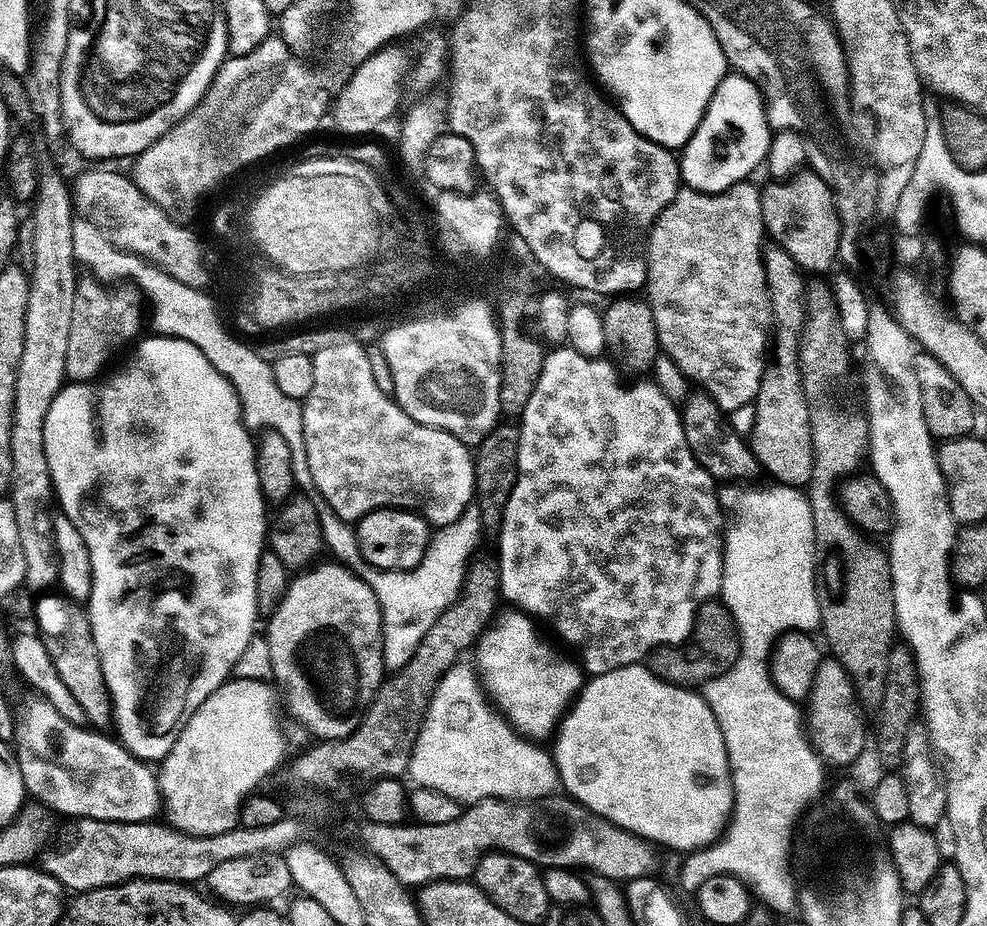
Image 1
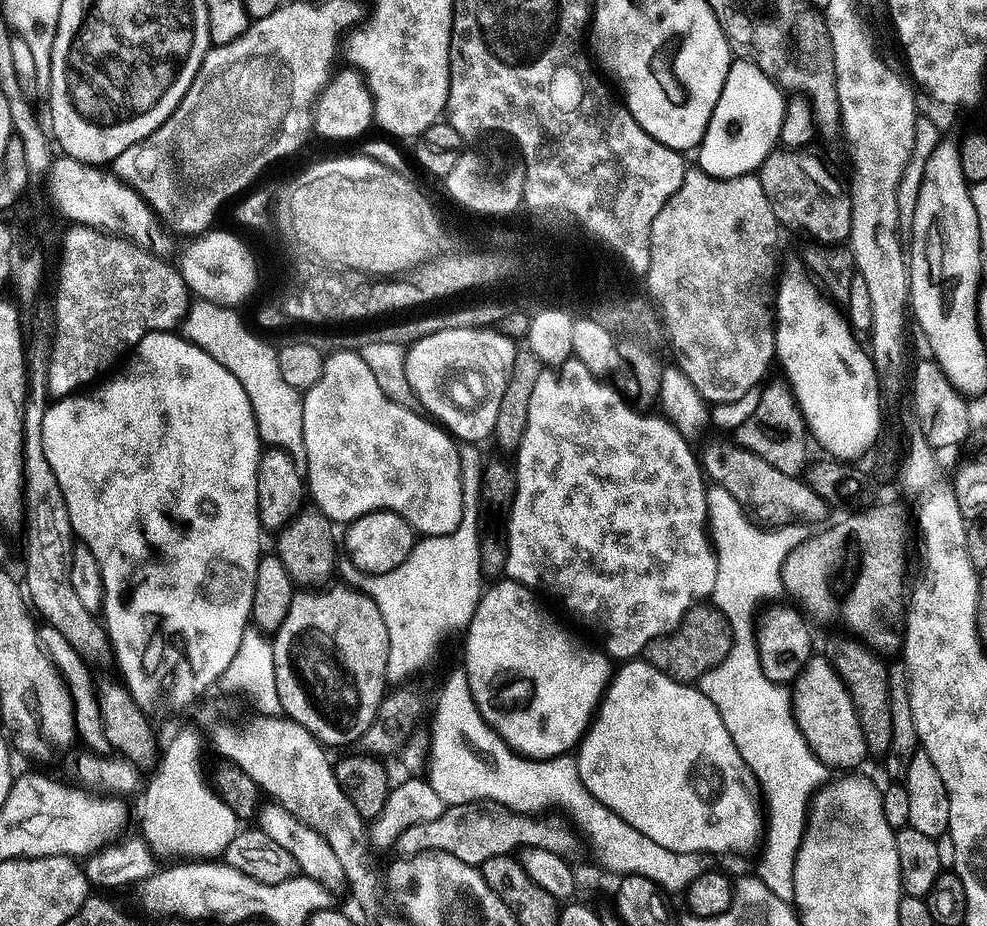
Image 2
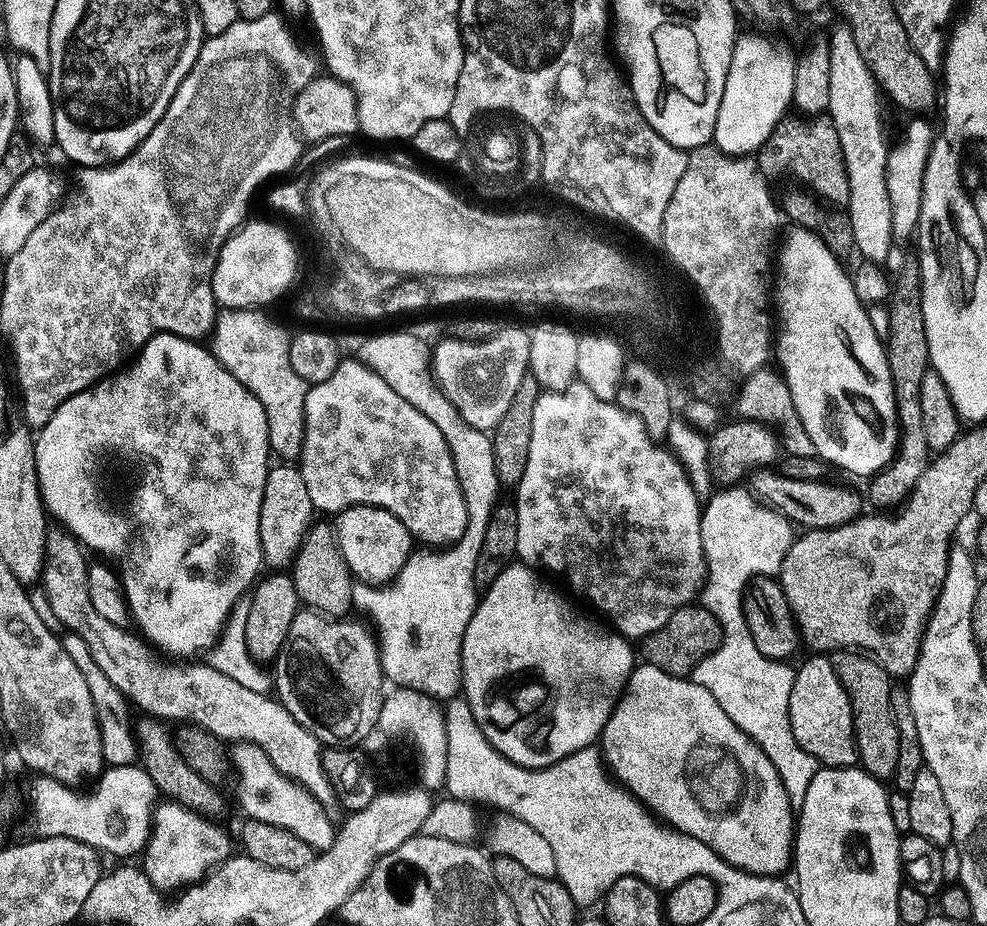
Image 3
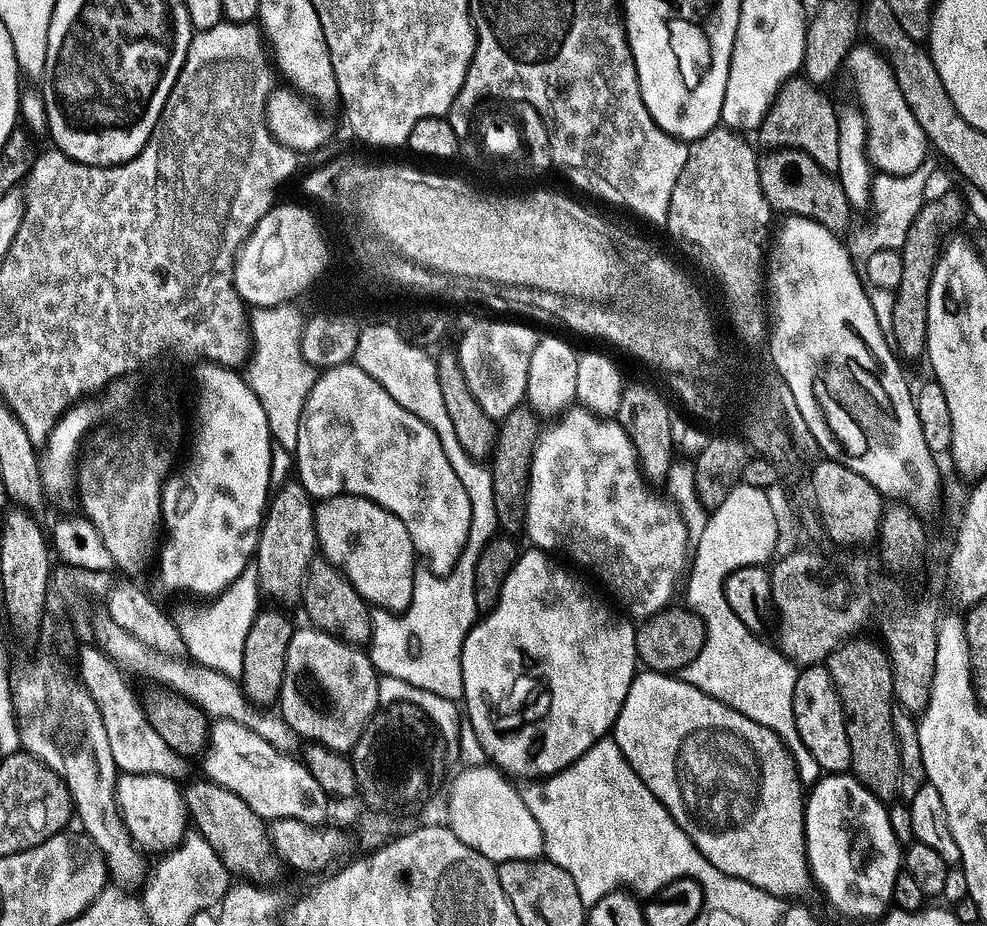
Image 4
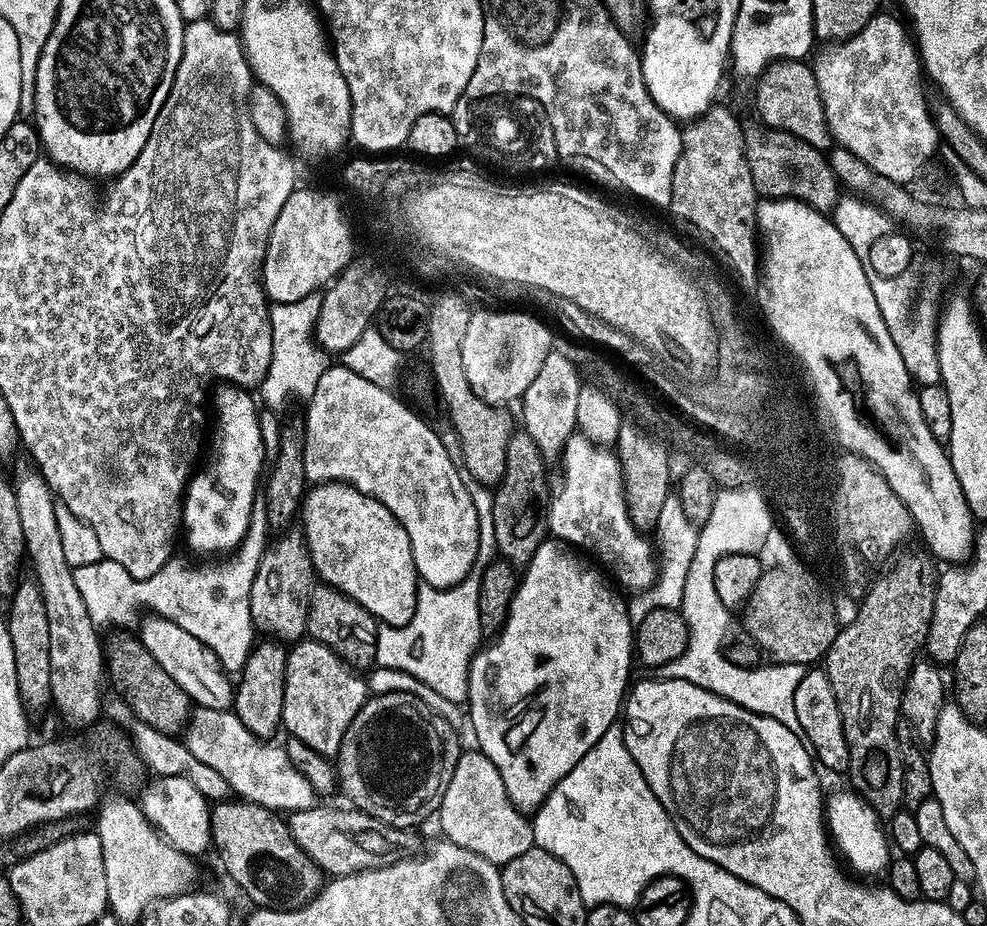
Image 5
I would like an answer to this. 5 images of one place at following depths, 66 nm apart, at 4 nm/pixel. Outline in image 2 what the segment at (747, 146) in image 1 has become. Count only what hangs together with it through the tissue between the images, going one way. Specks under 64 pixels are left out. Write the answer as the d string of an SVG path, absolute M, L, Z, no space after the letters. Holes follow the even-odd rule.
M737 59L726 78L722 98L710 118L704 140L699 146L699 171L716 180L729 180L759 173L766 158L777 151L786 111L785 93L759 65L749 59Z

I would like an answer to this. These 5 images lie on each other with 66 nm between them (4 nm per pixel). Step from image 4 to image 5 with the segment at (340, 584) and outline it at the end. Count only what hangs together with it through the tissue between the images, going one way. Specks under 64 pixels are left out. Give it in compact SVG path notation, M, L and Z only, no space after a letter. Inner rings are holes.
M316 586L310 598L310 614L308 615L308 636L322 646L334 650L338 658L357 670L372 670L377 667L378 658L378 622L358 602L354 602L346 594L336 588Z

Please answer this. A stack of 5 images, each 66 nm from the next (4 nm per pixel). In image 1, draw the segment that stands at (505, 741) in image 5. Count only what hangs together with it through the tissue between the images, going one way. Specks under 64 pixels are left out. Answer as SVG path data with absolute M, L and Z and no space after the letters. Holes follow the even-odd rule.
M519 610L501 611L492 621L490 627L479 639L474 655L480 659L478 671L480 679L495 707L499 709L505 720L520 733L521 736L533 741L551 741L557 735L576 697L584 690L586 673L575 659L567 660L556 648L551 648L540 637L537 621Z

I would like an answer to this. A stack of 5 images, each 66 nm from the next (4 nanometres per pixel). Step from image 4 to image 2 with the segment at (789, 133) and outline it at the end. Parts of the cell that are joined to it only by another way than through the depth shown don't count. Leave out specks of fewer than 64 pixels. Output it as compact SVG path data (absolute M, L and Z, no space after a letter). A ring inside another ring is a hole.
M777 150L766 158L758 173L762 182L762 190L766 190L766 198L770 198L770 206L774 206L776 220L781 229L801 232L820 244L840 244L852 235L852 197L849 189L840 185L840 180L816 156L807 156L804 150Z

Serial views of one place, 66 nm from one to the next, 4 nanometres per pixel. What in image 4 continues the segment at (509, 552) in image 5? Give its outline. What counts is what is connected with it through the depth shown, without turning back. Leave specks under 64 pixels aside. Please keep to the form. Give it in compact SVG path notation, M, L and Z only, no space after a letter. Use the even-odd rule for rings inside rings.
M528 406L518 407L499 425L490 467L494 478L494 500L500 529L505 535L518 536L525 529L529 482L532 480L534 454L541 435L540 420Z

